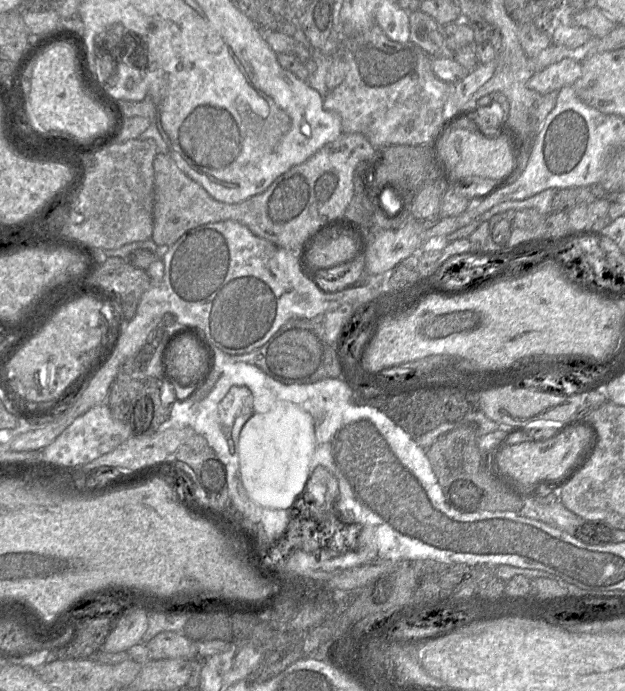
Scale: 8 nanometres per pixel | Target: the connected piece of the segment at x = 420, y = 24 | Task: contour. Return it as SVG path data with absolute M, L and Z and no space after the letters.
M420 10L408 16L409 41L420 47L430 58L438 56L453 56L443 37L443 26Z

